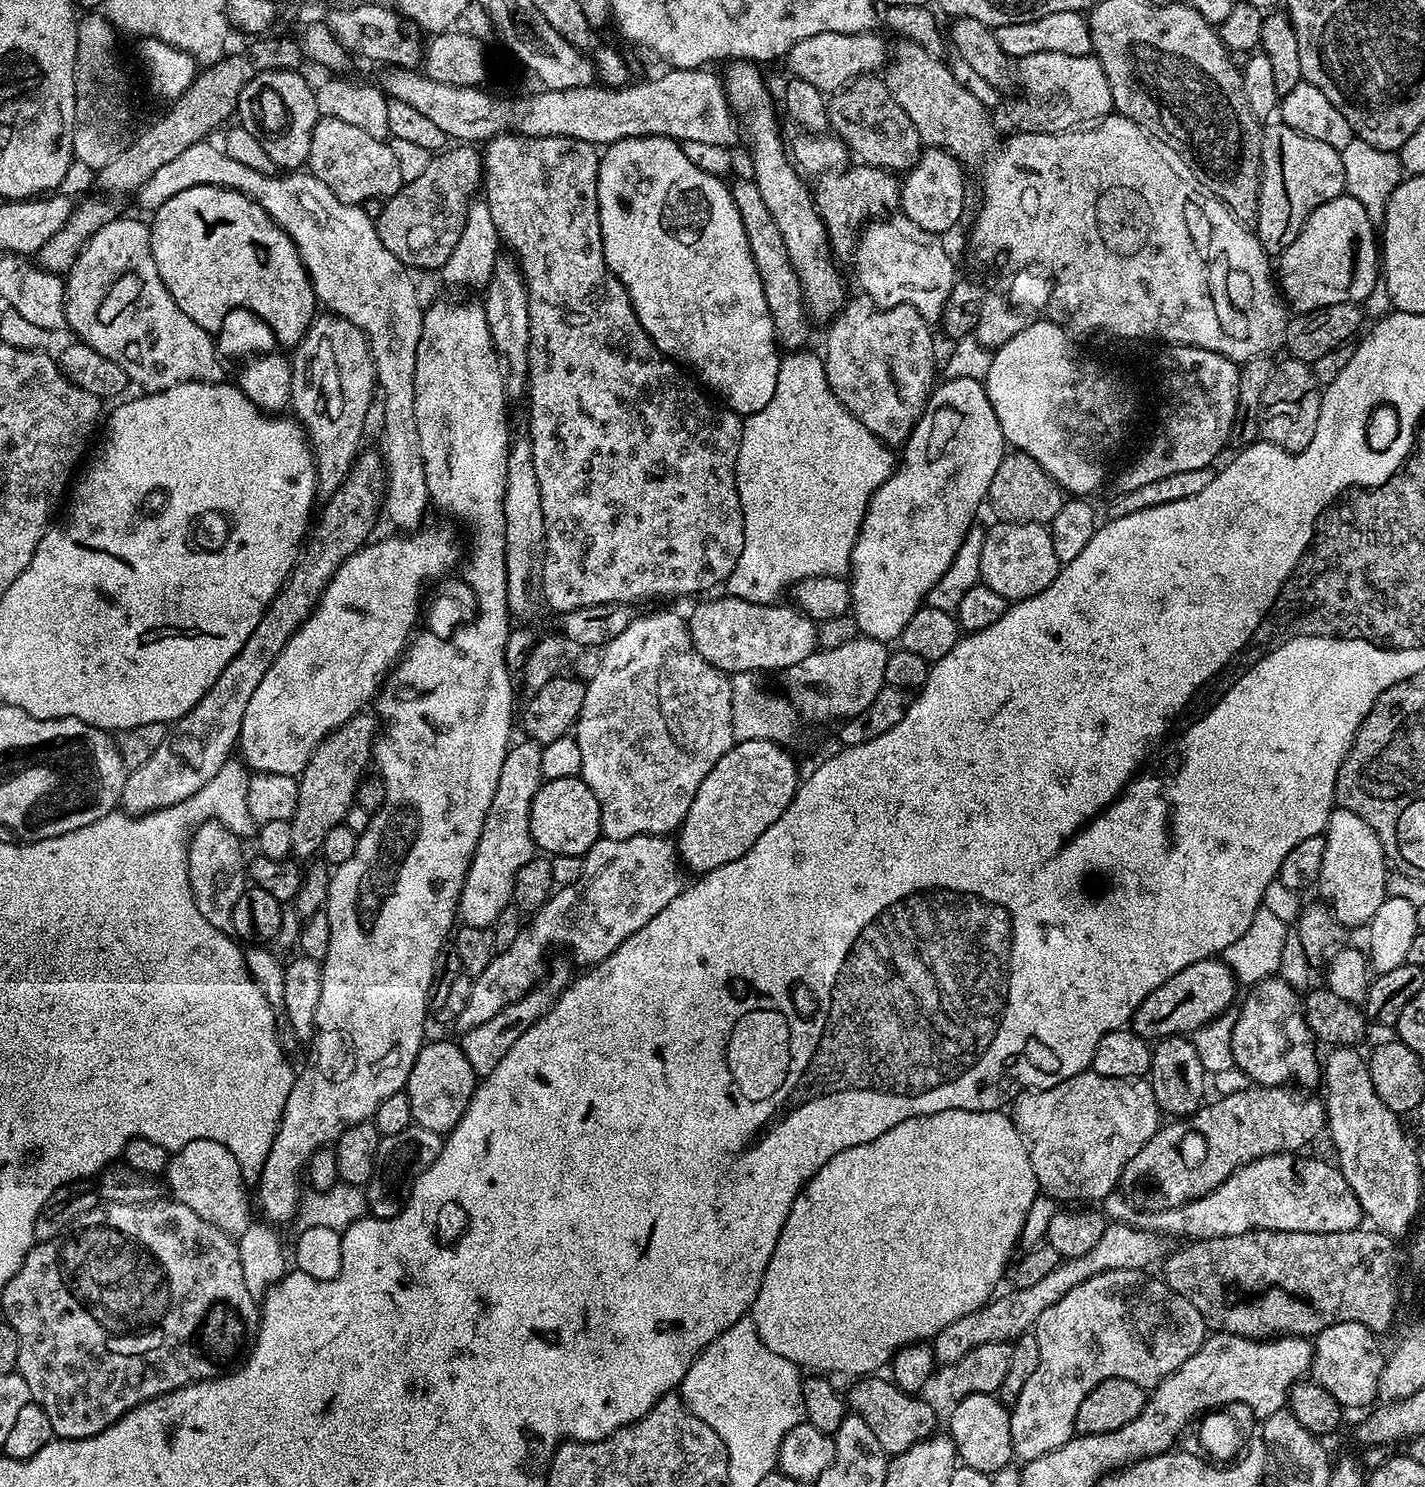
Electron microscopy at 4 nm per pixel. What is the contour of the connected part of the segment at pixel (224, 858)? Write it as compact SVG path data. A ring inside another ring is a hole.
M215 818L195 825L187 841L188 877L190 890L194 894L194 906L198 906L198 914L202 914L210 926L227 933L232 932L234 902L242 898L246 887L246 856L244 860L240 844L241 837Z

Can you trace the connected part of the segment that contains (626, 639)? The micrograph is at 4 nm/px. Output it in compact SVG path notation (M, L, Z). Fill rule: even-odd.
M652 612L649 616L637 615L618 638L603 645L600 655L600 665L597 672L587 681L582 710L574 725L574 735L578 742L578 750L582 750L582 770L580 776L590 786L594 798L598 798L600 811L600 831L609 840L625 840L635 836L668 836L675 833L690 810L690 802L694 802L694 794L698 794L698 786L702 786L702 778L714 770L714 762L726 754L734 743L732 735L732 682L729 673L718 670L702 658L692 647L692 639L683 615L676 612Z

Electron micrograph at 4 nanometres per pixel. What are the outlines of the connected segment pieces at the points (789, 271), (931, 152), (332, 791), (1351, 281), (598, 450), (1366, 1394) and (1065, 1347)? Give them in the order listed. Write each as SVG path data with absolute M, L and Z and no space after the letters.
M745 178L731 181L730 189L734 206L738 206L738 214L746 230L746 242L750 246L754 266L758 266L758 278L762 278L762 294L766 294L766 310L770 310L779 347L784 350L803 349L807 345L804 343L812 336L813 325L806 315L798 274L794 274L794 266L790 266L790 256L786 254L786 242L782 242L782 230L778 230L778 225L770 216L770 209L766 207L762 194L758 194L755 180Z
M925 147L916 160L916 165L903 173L899 211L906 218L910 218L914 226L922 226L922 230L927 232L945 234L944 232L950 231L959 222L960 215L964 212L964 172L966 172L965 165L953 158L946 150Z
M361 714L338 726L314 750L310 762L298 779L298 806L290 821L291 855L297 861L308 862L319 853L322 838L344 822L346 814L356 803L356 787L364 779L374 760L374 741L378 736L375 715Z
M1345 194L1318 206L1318 210L1306 218L1298 238L1294 238L1294 242L1290 242L1290 246L1279 253L1278 288L1283 299L1291 307L1293 304L1297 313L1312 312L1315 308L1325 308L1331 304L1363 301L1382 276L1382 252L1376 249L1376 230L1377 225L1372 222L1358 198Z
M505 134L496 136L487 141L482 148L482 192L485 192L490 215L497 227L503 247L509 248L514 257L521 276L524 277L524 286L528 291L528 313L530 314L530 346L528 347L528 374L526 377L526 397L528 396L528 428L526 434L532 439L532 453L534 454L534 474L538 474L538 490L542 494L542 518L544 519L544 554L542 567L538 572L538 584L544 587L544 600L553 608L556 614L578 610L582 606L598 606L599 604L632 604L636 600L644 600L647 596L688 596L691 592L704 592L715 584L723 585L728 576L738 566L738 558L742 558L742 546L744 545L744 515L736 489L736 463L738 462L738 450L744 425L742 417L733 412L727 406L719 408L711 404L698 389L692 385L693 377L676 361L669 356L663 356L654 346L654 342L642 330L638 318L632 309L630 298L622 286L622 282L606 266L604 247L602 246L602 230L600 229L600 215L598 214L598 170L600 169L601 153L597 145L587 144L578 138L566 138L565 136L522 136L519 134Z
M1338 1322L1334 1326L1326 1326L1326 1330L1317 1332L1312 1349L1311 1379L1321 1384L1327 1392L1345 1409L1364 1408L1372 1399L1376 1400L1380 1386L1380 1375L1383 1372L1386 1352L1380 1349L1377 1333L1371 1332L1358 1322Z
M1110 1270L1074 1286L1070 1294L1058 1298L1050 1310L1042 1310L1036 1319L1034 1335L1038 1342L1038 1370L1030 1374L1022 1394L1018 1394L1010 1408L1010 1438L1012 1455L1017 1461L1027 1462L1050 1450L1058 1450L1076 1432L1078 1406L1082 1398L1110 1378L1126 1378L1138 1387L1151 1390L1166 1377L1174 1374L1204 1345L1206 1325L1202 1314L1182 1294L1170 1290L1163 1279L1147 1276L1147 1271Z

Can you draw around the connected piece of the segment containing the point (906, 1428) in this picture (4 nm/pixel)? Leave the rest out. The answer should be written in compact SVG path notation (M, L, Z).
M860 1378L855 1381L856 1384L849 1392L846 1392L846 1404L855 1415L862 1418L862 1422L866 1422L866 1426L870 1426L870 1430L874 1430L874 1438L878 1438L878 1442L882 1446L882 1450L888 1457L897 1456L906 1450L910 1450L910 1446L914 1446L918 1442L922 1442L927 1436L933 1435L937 1431L938 1417L934 1414L934 1410L928 1405L923 1398L911 1392L904 1392L891 1379L876 1380L880 1378Z

